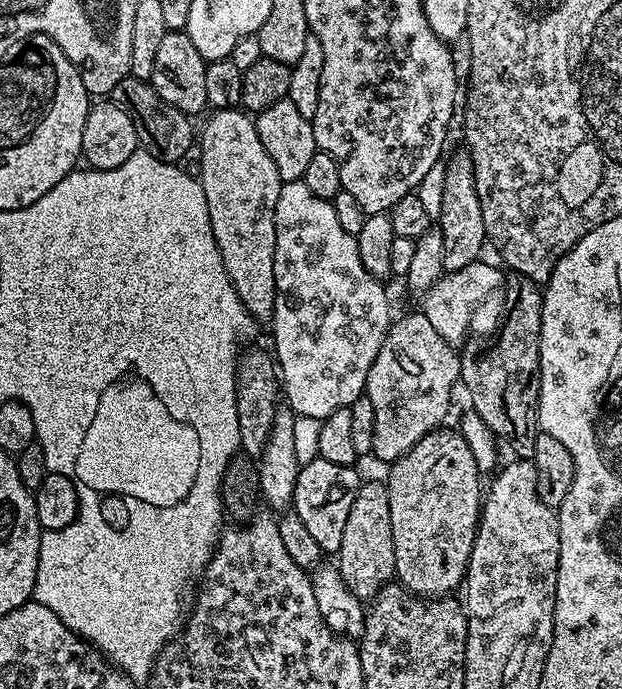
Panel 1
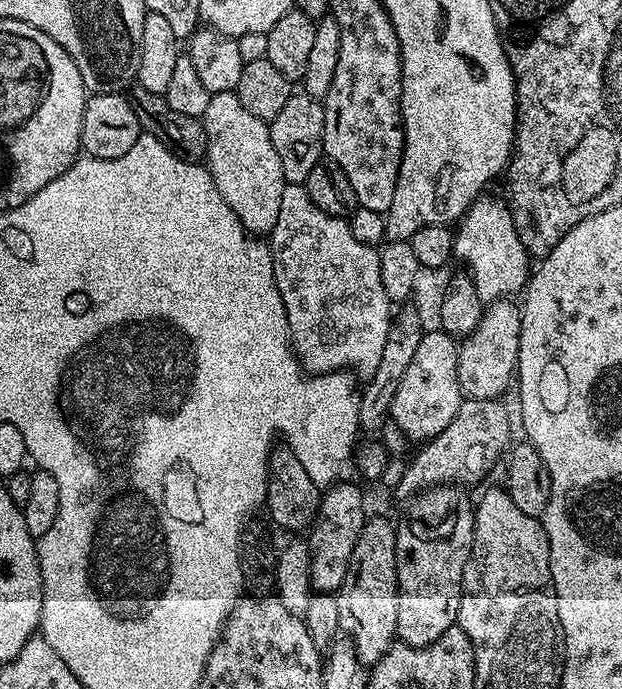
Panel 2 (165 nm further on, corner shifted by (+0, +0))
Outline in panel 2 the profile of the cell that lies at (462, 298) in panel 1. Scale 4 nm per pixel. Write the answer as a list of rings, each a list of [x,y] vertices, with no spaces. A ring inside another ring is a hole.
[[[503,299],[503,300],[493,300],[483,309],[480,321],[476,329],[471,332],[469,336],[459,345],[456,357],[458,358],[458,382],[460,383],[460,391],[463,395],[470,399],[486,399],[486,400],[495,400],[497,398],[503,397],[503,392],[507,388],[510,378],[515,375],[516,372],[516,362],[518,356],[518,350],[520,349],[520,334],[521,334],[521,314],[519,305],[510,303],[512,301]]]

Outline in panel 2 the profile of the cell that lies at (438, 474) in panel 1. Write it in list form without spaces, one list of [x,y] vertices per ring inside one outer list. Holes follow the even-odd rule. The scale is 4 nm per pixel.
[[[458,483],[434,484],[411,497],[404,517],[396,524],[396,585],[398,586],[399,643],[415,648],[430,646],[457,623],[460,594],[464,587],[464,568],[472,555],[472,532],[476,528],[474,500]]]

